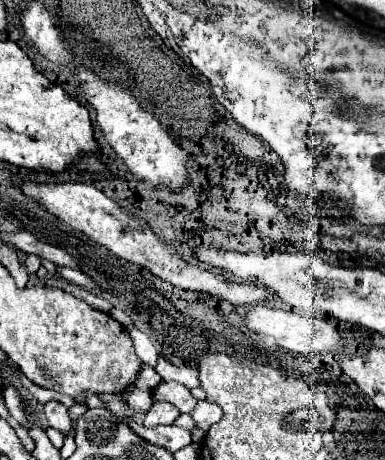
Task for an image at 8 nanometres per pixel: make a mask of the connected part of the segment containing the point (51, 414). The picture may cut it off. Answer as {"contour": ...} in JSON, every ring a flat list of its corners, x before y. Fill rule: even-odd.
{"contour":[[50,401,44,405,44,413,46,413,46,419,48,419,48,425,54,427,56,431,60,431,62,435,68,435,70,429,72,429,72,421,68,417,68,407,56,403,56,401]]}

